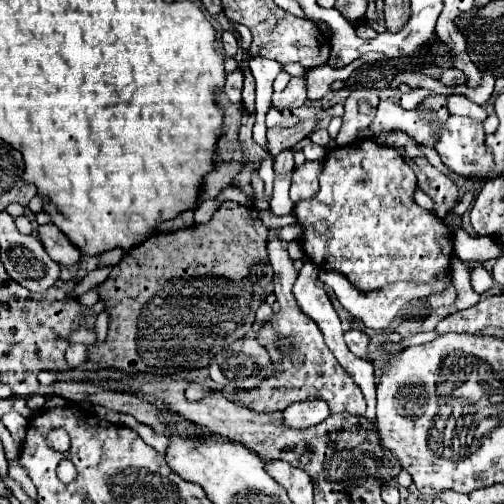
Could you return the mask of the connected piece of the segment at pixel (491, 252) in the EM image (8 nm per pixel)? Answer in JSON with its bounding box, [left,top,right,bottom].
[455,230,501,260]

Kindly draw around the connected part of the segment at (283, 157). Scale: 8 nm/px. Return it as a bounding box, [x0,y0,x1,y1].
[275,148,295,174]

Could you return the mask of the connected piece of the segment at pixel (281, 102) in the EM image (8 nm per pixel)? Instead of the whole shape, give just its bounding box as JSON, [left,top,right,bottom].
[273,78,307,110]

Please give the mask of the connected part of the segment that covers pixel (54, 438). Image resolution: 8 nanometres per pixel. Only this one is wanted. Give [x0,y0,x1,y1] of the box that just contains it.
[47,428,69,452]

